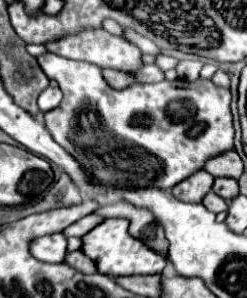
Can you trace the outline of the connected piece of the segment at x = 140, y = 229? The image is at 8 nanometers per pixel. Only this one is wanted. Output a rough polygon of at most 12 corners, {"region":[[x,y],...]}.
{"region":[[121,200],[95,214],[123,216],[129,232],[153,252],[167,256],[167,240],[151,212]]}

